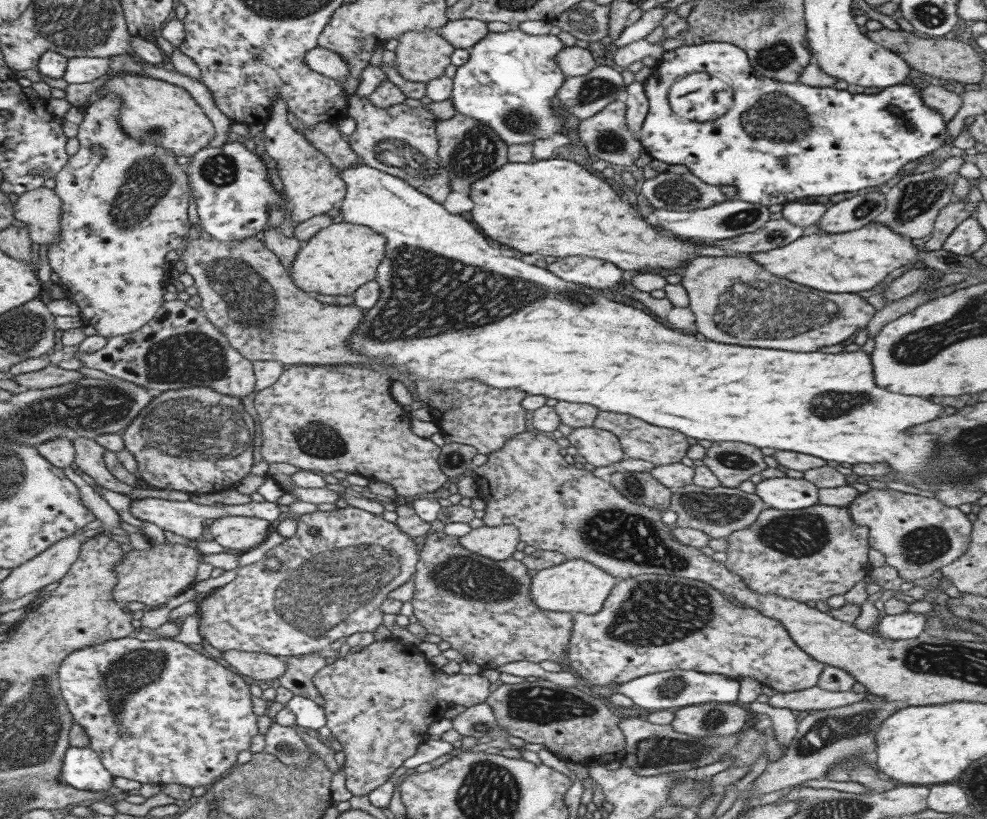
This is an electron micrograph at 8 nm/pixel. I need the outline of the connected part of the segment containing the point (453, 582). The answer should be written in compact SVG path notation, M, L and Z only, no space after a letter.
M444 531L435 532L427 536L422 550L419 551L416 572L414 572L412 578L414 581L414 594L410 602L413 607L413 615L418 619L420 625L422 625L422 627L424 627L430 634L440 636L442 641L450 643L452 649L464 655L466 661L477 663L483 669L496 669L498 666L504 666L504 664L523 660L533 663L541 663L547 660L550 662L562 663L567 659L572 630L574 627L574 614L568 612L550 612L538 608L536 603L534 603L534 599L532 599L530 592L531 578L528 575L528 569L529 568L526 567L522 561L515 560L513 557L503 561L495 561L472 551L468 551L468 549L462 547L462 545L460 545L459 536L450 536L444 533Z

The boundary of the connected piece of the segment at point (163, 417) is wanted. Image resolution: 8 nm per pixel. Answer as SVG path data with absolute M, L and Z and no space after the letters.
M188 387L176 391L164 391L159 397L155 397L150 405L138 414L137 418L130 421L128 427L124 429L124 435L122 438L125 448L128 449L137 460L137 475L146 486L156 487L159 489L182 490L182 492L188 492L190 494L212 494L235 487L240 483L242 478L250 474L250 470L252 470L252 466L254 466L254 459L252 456L252 432L253 422L245 412L245 407L240 397L232 397L222 393L217 394L217 392L212 390L210 387Z

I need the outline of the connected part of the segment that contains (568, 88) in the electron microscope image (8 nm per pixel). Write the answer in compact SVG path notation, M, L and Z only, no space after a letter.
M604 65L593 68L588 74L566 78L556 91L556 107L580 120L594 116L610 102L622 101L627 96L622 74Z

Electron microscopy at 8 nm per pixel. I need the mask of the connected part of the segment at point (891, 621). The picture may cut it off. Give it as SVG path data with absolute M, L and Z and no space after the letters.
M906 612L882 618L876 629L888 640L912 640L925 630L927 624L926 614Z

